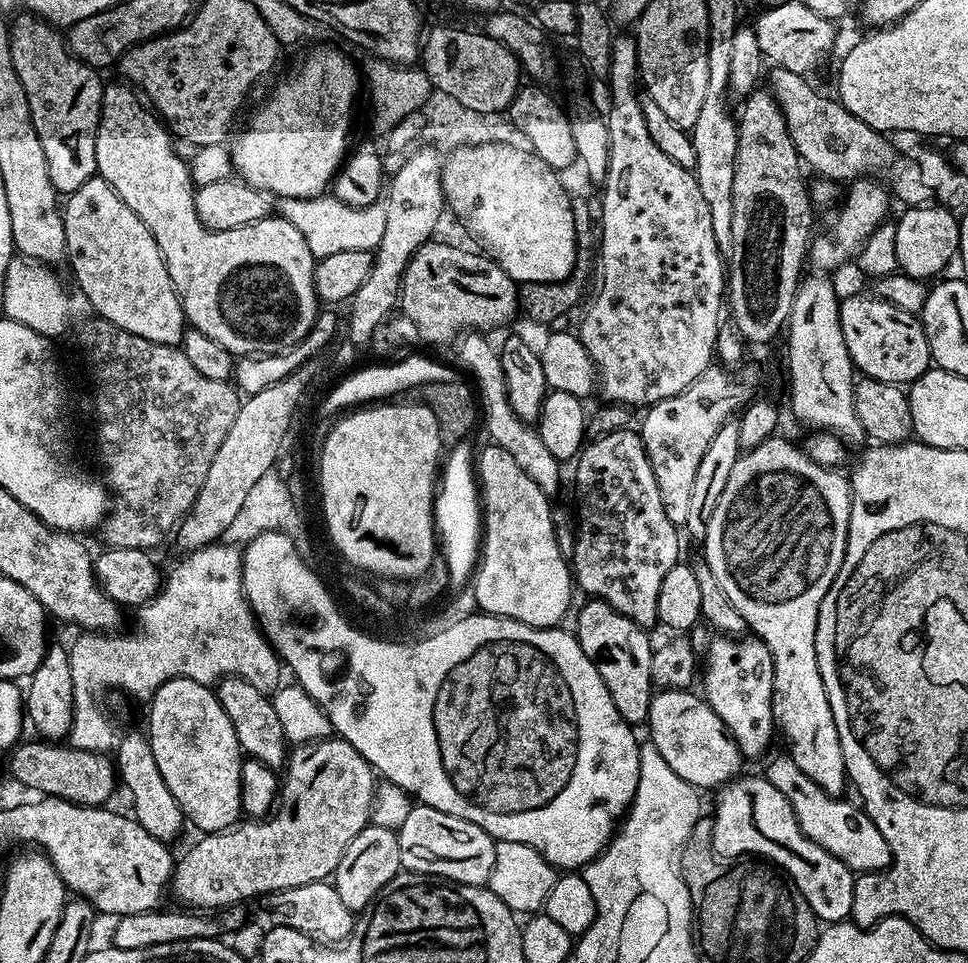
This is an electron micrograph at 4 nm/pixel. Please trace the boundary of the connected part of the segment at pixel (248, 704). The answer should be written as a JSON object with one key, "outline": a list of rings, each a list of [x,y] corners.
{"outline":[[[225,676],[215,685],[214,691],[220,699],[222,710],[226,710],[226,718],[230,718],[238,734],[241,753],[271,768],[283,769],[290,755],[290,745],[284,737],[282,722],[278,722],[278,714],[272,705],[272,696],[258,690],[258,686],[250,686],[250,682],[246,682],[246,678],[241,676]]]}

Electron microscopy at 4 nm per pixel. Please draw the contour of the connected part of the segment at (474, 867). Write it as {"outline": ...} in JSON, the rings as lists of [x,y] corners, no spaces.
{"outline":[[[422,803],[406,814],[406,822],[398,829],[401,869],[421,872],[423,876],[441,876],[453,884],[487,885],[494,870],[496,843],[482,826]]]}

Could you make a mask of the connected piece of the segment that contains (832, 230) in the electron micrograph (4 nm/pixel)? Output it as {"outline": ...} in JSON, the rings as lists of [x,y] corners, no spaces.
{"outline":[[[861,178],[853,180],[847,185],[848,193],[839,201],[840,209],[832,216],[832,221],[825,226],[824,232],[817,231],[813,235],[811,244],[808,245],[807,263],[812,264],[813,269],[821,273],[828,274],[831,268],[840,268],[848,259],[855,257],[860,251],[860,247],[870,238],[872,231],[878,225],[885,223],[888,212],[888,200],[890,193],[883,184]]]}

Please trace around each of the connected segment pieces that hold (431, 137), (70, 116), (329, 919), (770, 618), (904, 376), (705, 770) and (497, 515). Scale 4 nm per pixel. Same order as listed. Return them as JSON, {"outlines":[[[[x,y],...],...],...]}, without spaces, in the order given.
{"outlines":[[[[433,89],[430,98],[424,103],[422,117],[422,136],[425,143],[449,152],[462,145],[484,145],[486,142],[498,142],[502,145],[512,145],[516,150],[527,153],[534,152],[531,139],[522,130],[518,130],[505,113],[491,112],[482,114],[480,111],[467,109],[455,97]]],[[[24,10],[13,15],[10,20],[10,58],[14,58],[14,70],[18,70],[18,79],[26,89],[26,102],[30,102],[30,118],[42,142],[42,154],[46,154],[46,170],[50,170],[50,182],[57,193],[67,194],[78,190],[82,182],[97,175],[96,170],[96,127],[100,121],[100,107],[105,81],[100,80],[101,73],[83,64],[68,47],[65,37],[60,36],[55,27],[39,16]]],[[[319,880],[290,890],[269,892],[259,901],[268,928],[289,928],[312,937],[317,942],[343,942],[352,934],[354,913],[342,902],[335,883]]],[[[771,436],[766,442],[747,449],[738,462],[734,462],[734,470],[730,470],[730,479],[722,489],[722,498],[710,518],[710,526],[706,526],[702,559],[714,570],[718,586],[726,590],[738,614],[746,618],[749,629],[772,652],[772,709],[777,729],[788,739],[787,755],[792,757],[798,770],[814,778],[828,796],[840,796],[849,779],[844,770],[838,726],[834,726],[830,698],[818,670],[816,627],[822,598],[826,598],[846,554],[852,485],[845,473],[843,476],[835,467],[814,462],[803,447],[795,448],[782,436]]],[[[875,295],[844,296],[840,302],[840,325],[846,350],[853,365],[865,377],[878,382],[911,386],[933,367],[930,346],[919,319]]],[[[665,688],[657,691],[650,702],[646,729],[650,742],[666,758],[670,770],[697,790],[719,789],[741,775],[740,747],[726,730],[722,718],[710,710],[703,695],[683,688]]],[[[489,443],[488,448],[478,452],[478,487],[482,493],[482,555],[474,572],[476,584],[476,604],[481,613],[490,616],[505,616],[507,620],[517,620],[531,628],[555,628],[560,619],[568,612],[574,593],[574,577],[569,561],[559,552],[552,525],[552,511],[548,506],[549,497],[502,450],[498,445]]]]}

